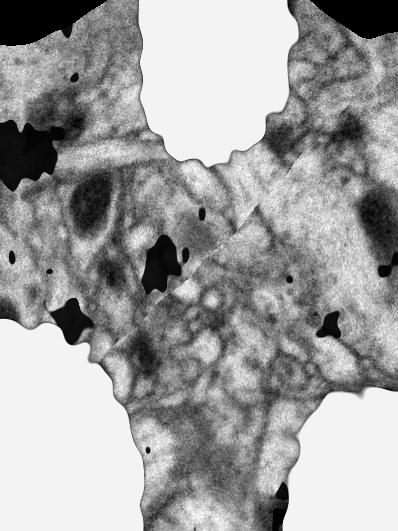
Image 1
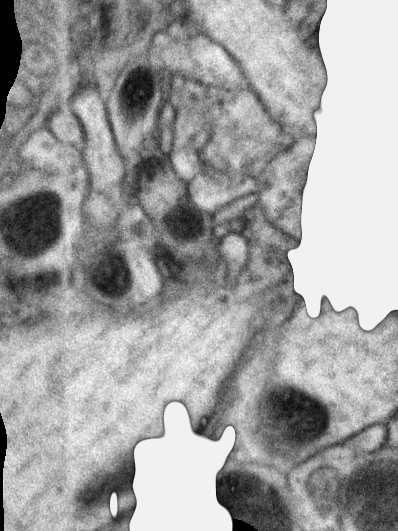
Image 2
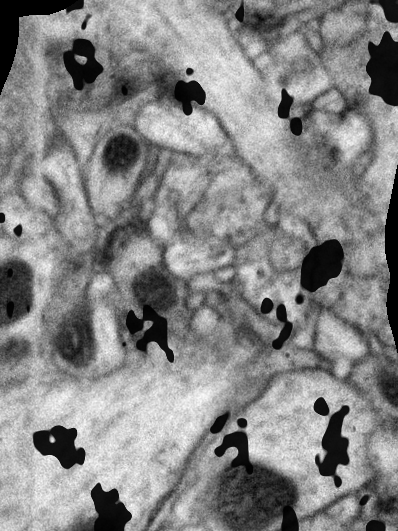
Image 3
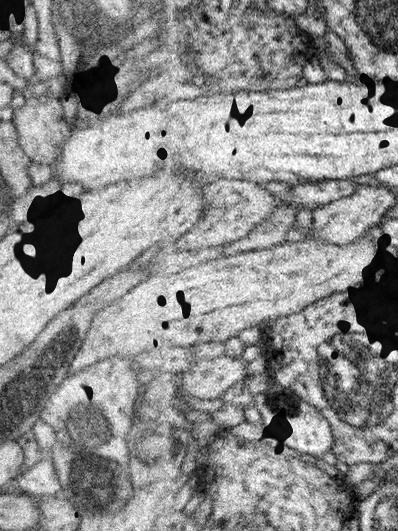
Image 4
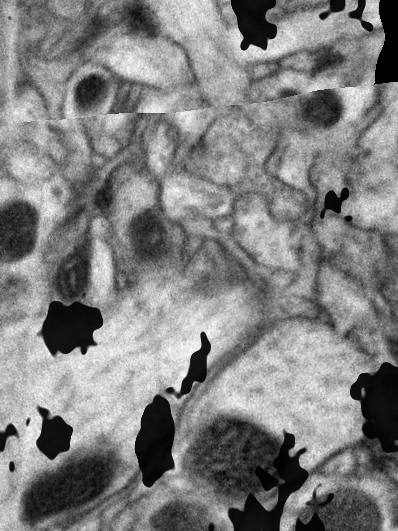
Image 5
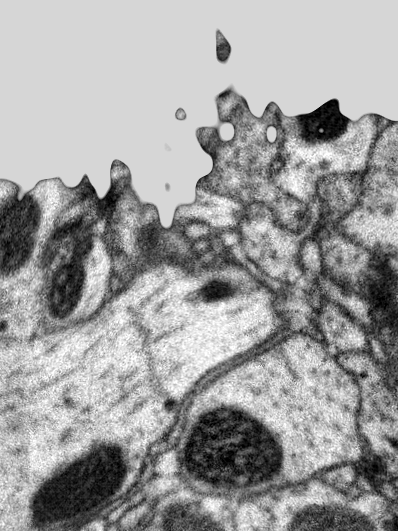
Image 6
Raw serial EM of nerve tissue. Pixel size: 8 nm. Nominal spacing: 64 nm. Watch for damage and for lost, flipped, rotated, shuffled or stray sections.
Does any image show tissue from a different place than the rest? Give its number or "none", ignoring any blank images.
4

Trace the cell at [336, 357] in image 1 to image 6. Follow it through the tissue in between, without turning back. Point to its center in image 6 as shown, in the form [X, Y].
[336, 326]

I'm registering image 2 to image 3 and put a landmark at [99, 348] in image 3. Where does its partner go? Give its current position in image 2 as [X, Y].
[134, 277]

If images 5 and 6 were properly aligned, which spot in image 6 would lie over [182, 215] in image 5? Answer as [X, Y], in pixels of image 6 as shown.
[187, 226]

